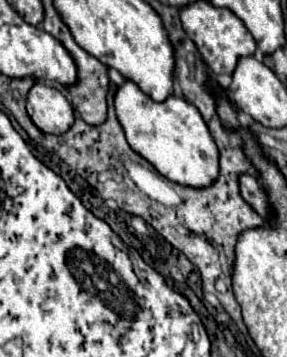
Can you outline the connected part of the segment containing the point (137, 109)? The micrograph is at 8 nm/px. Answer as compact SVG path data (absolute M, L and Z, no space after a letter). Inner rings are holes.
M125 82L115 94L117 118L129 146L143 156L161 176L175 184L207 188L219 176L219 150L199 110L191 102L171 96L167 102L153 102L135 82Z

